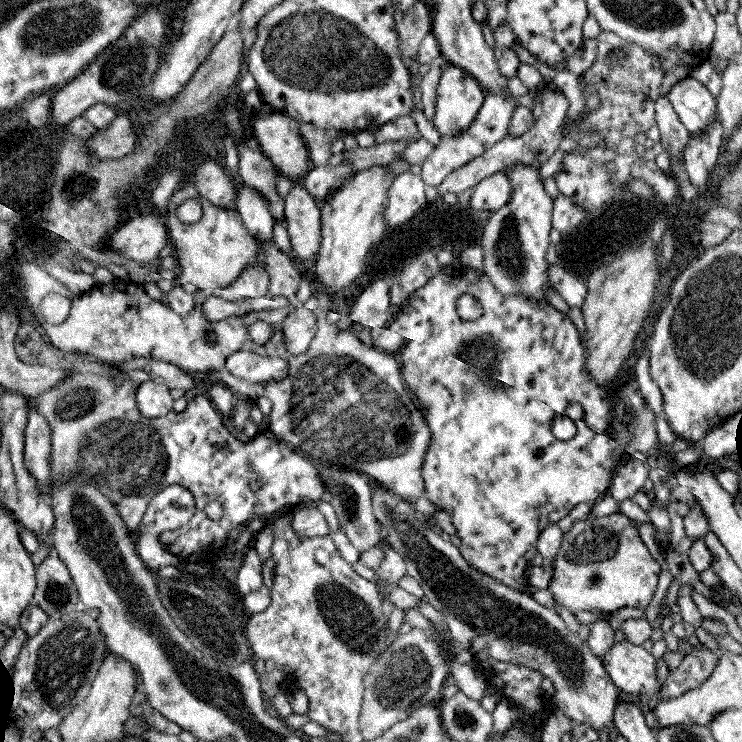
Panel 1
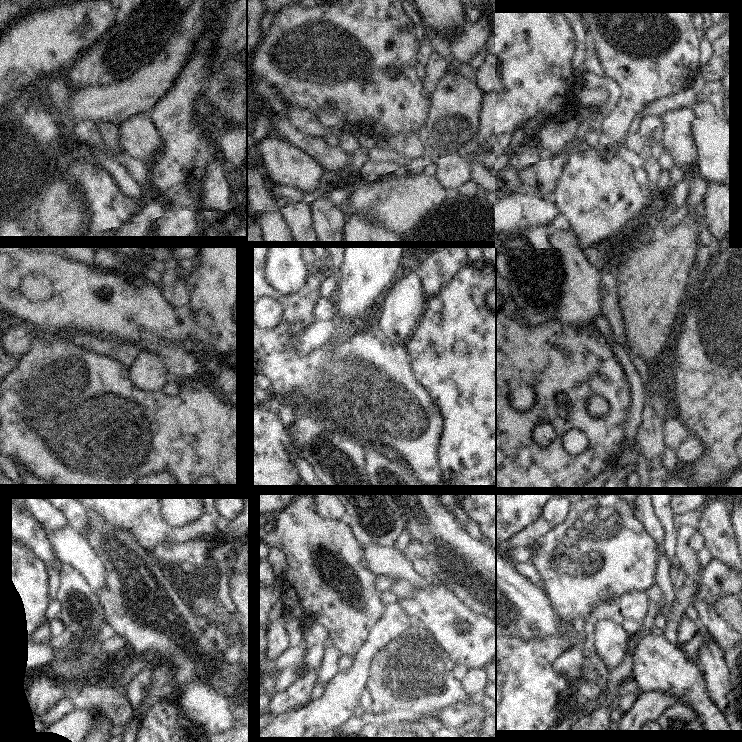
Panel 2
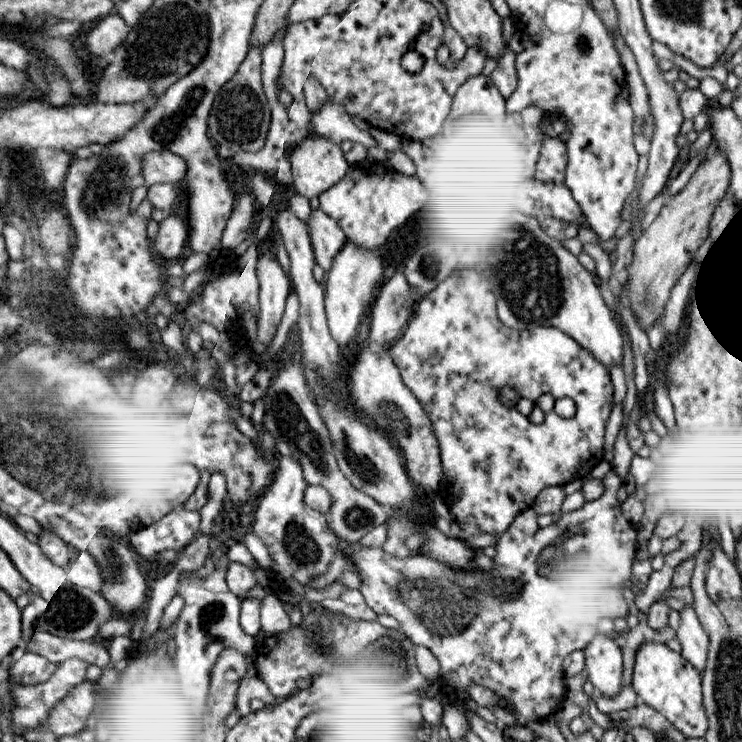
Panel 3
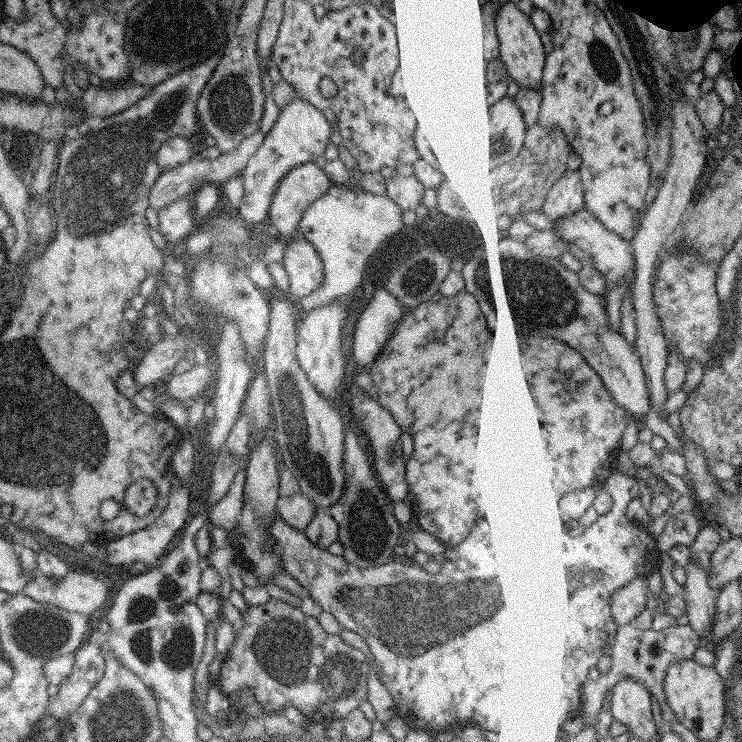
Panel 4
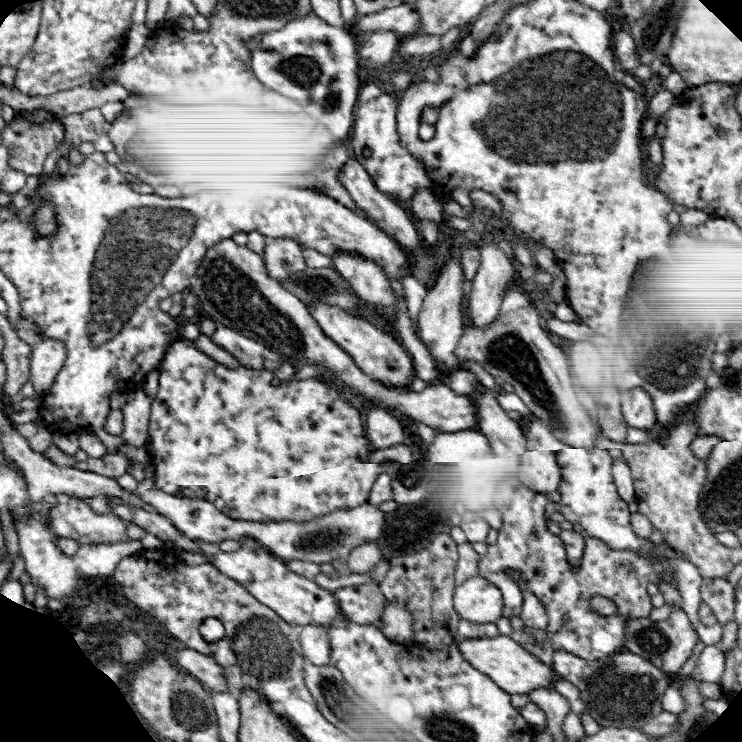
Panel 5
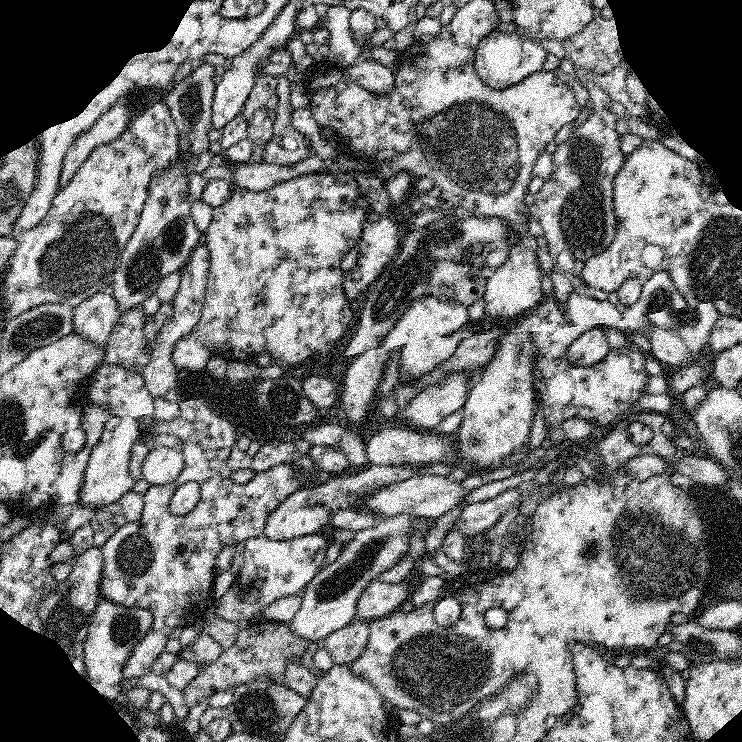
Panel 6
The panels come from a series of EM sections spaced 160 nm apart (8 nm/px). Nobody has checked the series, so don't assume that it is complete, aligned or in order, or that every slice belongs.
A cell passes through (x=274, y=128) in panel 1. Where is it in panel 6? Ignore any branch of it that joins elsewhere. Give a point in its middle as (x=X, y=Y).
(x=306, y=511)

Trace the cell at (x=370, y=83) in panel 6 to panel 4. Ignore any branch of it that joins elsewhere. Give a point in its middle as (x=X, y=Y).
(x=625, y=603)

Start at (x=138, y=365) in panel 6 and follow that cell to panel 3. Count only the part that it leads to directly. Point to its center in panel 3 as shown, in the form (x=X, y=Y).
(x=551, y=159)

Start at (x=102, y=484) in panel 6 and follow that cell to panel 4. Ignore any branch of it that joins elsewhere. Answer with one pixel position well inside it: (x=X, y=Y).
(x=520, y=47)

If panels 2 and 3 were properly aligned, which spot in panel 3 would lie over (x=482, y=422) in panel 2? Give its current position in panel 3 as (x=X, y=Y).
(x=469, y=422)

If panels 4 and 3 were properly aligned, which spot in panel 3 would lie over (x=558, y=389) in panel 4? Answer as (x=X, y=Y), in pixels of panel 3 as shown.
(x=544, y=378)

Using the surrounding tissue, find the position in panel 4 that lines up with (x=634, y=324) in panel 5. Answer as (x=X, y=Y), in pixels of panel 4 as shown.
(x=127, y=209)

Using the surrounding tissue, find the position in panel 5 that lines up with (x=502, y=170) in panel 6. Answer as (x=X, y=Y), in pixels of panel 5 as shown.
(x=158, y=225)

